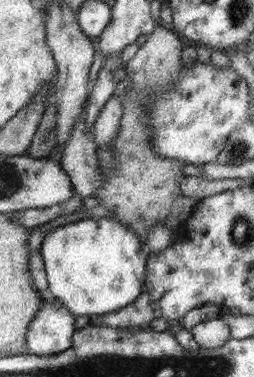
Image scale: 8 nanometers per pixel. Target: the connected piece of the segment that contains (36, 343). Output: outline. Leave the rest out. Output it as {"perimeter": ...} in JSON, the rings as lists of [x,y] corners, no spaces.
{"perimeter":[[[46,297],[37,317],[29,325],[28,348],[34,355],[61,354],[72,347],[72,312],[58,299]]]}

